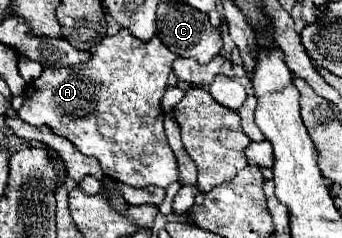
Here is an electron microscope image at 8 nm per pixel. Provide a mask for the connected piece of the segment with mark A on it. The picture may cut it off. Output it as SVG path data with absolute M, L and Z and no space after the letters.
M121 28L115 36L105 36L93 48L93 58L89 62L65 70L45 68L43 74L27 86L25 102L17 110L17 114L27 124L49 126L55 134L65 136L69 142L73 142L79 152L97 158L105 176L109 176L111 180L123 182L133 188L167 188L169 184L179 182L179 166L173 150L167 146L161 110L161 98L167 90L171 64L175 60L177 54L173 54L157 36L143 42L135 38L127 28Z

